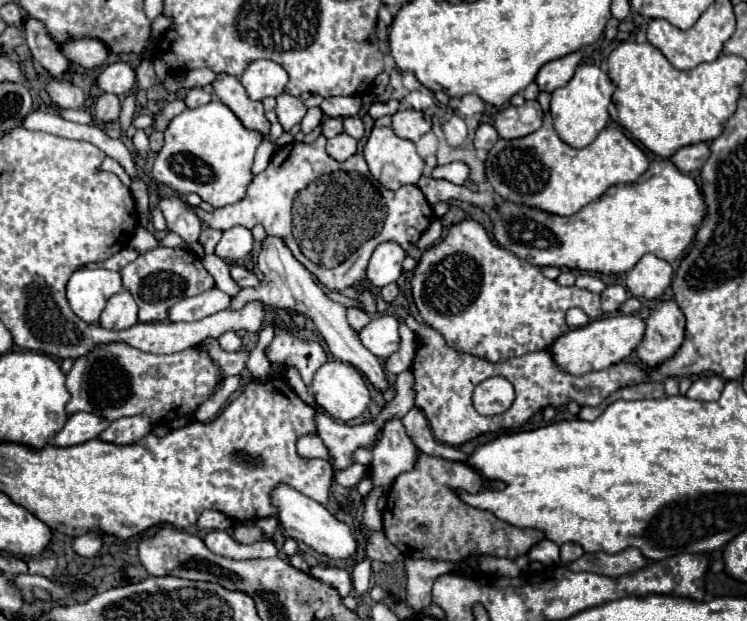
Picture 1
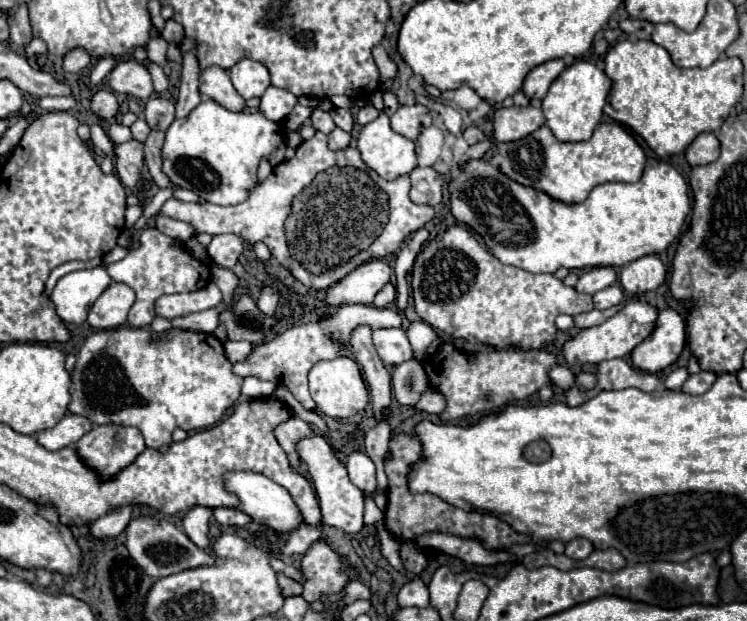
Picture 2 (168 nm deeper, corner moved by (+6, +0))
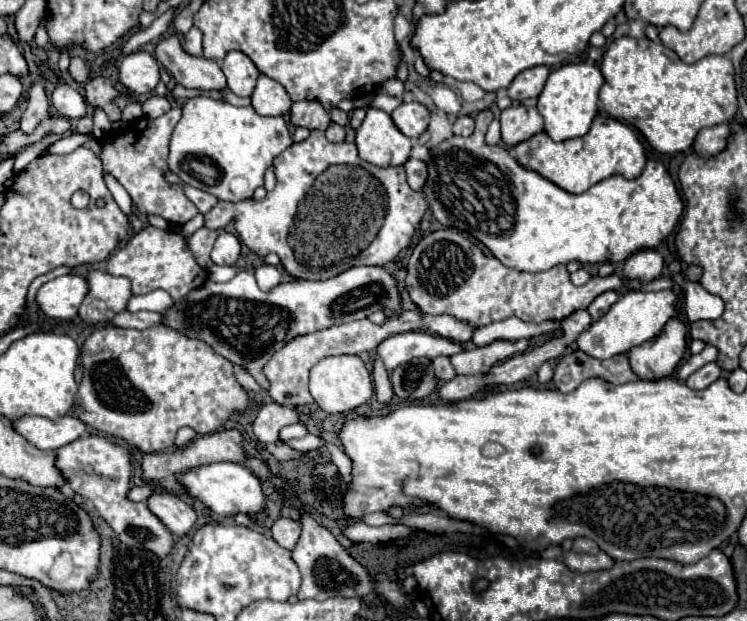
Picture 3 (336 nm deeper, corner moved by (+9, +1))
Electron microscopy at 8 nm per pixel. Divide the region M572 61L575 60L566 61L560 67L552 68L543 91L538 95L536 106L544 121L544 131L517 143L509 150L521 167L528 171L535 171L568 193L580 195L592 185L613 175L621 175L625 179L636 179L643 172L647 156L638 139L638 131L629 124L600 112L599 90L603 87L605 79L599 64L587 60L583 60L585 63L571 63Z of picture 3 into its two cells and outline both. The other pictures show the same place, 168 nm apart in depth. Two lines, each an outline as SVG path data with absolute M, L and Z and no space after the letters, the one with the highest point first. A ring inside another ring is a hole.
M566 61L560 67L552 68L545 86L538 95L537 110L544 121L544 130L555 142L567 141L587 134L593 119L600 112L599 90L603 87L603 74L599 64Z
M599 112L593 119L588 133L583 137L555 142L544 130L517 143L509 150L521 167L528 171L535 171L568 193L580 195L592 185L613 175L621 175L625 179L636 179L641 175L647 156L638 136L638 131L629 124Z

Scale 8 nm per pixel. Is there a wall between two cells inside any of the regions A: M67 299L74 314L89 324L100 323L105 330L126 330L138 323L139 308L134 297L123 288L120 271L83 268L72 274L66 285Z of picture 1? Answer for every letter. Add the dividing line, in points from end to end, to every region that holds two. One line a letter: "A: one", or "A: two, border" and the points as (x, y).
A: two, border (125, 289), (114, 293), (106, 301), (98, 316), (99, 322)

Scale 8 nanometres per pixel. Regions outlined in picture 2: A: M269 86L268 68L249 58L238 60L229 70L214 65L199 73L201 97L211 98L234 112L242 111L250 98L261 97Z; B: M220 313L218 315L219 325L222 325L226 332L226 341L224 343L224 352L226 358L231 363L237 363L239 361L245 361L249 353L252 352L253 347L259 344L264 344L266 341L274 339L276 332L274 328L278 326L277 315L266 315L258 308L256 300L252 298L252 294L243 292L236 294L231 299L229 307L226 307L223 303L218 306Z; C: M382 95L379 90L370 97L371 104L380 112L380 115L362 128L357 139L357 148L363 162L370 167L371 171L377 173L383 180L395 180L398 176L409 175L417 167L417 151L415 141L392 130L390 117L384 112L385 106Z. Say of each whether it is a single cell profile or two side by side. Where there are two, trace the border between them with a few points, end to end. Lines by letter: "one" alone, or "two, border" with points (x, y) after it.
A: two, border (229, 70), (228, 74), (233, 88), (245, 100)
B: two, border (227, 341), (245, 340), (253, 346)
C: one

